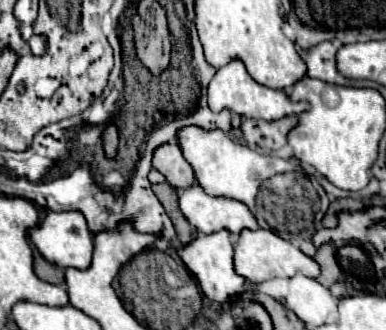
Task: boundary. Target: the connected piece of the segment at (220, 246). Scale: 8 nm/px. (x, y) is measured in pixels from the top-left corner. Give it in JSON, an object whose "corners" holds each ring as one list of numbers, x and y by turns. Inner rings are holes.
{"corners":[[220,230,220,232,212,232,212,234,198,234,190,244,186,244,180,250,180,258,188,266,188,270,196,276,196,280,198,280,198,284,200,284,200,288,208,300,228,304,230,296,244,292,246,280,242,276,238,276,234,272,234,266,232,266,230,232]]}

